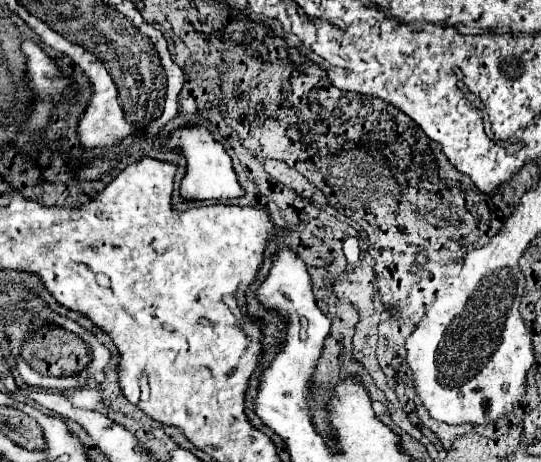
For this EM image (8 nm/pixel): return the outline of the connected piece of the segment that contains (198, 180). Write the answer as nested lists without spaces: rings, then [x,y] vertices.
[[[177,128],[165,142],[167,148],[181,148],[187,158],[187,174],[181,180],[181,194],[189,200],[227,200],[237,198],[243,194],[237,176],[231,166],[231,158],[227,156],[225,148],[211,136],[207,128]]]

